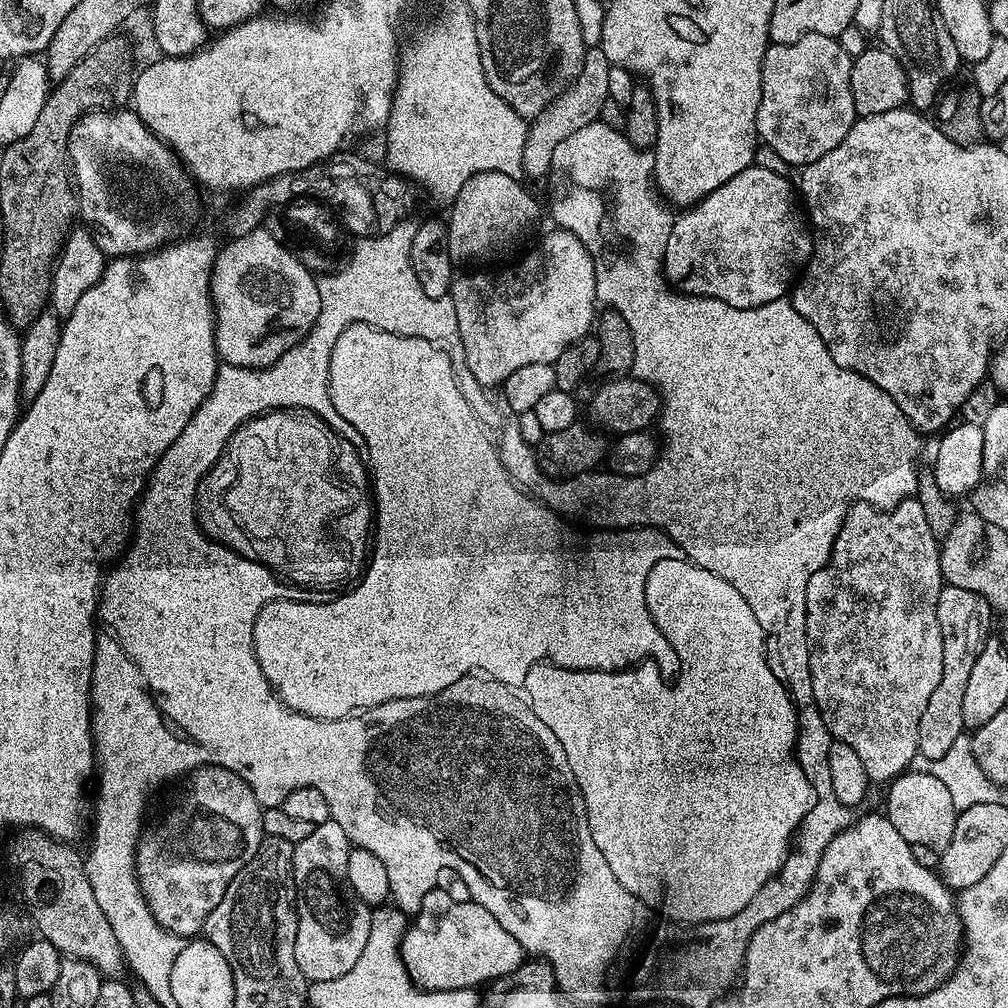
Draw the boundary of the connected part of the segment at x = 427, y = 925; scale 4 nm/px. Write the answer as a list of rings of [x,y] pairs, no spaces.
[[[435,887],[426,894],[420,911],[400,943],[401,958],[410,975],[427,991],[479,989],[509,976],[526,959],[525,945],[510,934],[481,904],[472,900],[454,902],[450,894]]]

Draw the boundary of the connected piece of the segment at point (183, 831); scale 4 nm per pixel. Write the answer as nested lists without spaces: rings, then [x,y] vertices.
[[[206,764],[195,769],[187,780],[180,801],[165,814],[164,821],[153,832],[145,831],[141,835],[136,845],[136,880],[157,924],[181,938],[196,938],[203,933],[206,918],[219,908],[238,873],[254,854],[258,854],[258,846],[265,837],[262,826],[264,809],[243,778],[219,764]]]

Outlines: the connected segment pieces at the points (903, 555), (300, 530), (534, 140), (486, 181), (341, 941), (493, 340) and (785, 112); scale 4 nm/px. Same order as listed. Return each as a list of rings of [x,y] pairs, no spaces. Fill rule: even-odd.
[[[909,498],[893,508],[875,508],[873,504],[863,502],[852,505],[840,527],[838,538],[832,547],[832,556],[827,566],[818,570],[806,586],[806,638],[808,639],[808,675],[814,690],[814,702],[822,714],[822,722],[830,730],[833,741],[851,746],[862,758],[862,767],[866,769],[869,781],[873,785],[887,785],[911,765],[918,754],[918,722],[930,702],[930,694],[938,690],[938,681],[942,678],[942,630],[938,626],[938,594],[945,587],[944,576],[940,573],[940,545],[938,537],[930,530],[926,522],[926,513],[918,498]]]
[[[282,408],[254,416],[245,424],[241,424],[240,429],[232,435],[230,456],[237,464],[237,480],[228,488],[227,506],[253,541],[277,540],[284,547],[285,554],[288,555],[287,563],[290,567],[298,570],[301,575],[308,576],[309,581],[312,582],[352,579],[355,581],[361,575],[366,564],[366,557],[370,552],[370,533],[374,528],[374,504],[370,499],[370,472],[366,467],[365,457],[357,445],[351,444],[348,437],[335,432],[321,416],[309,412],[307,408]]]
[[[590,46],[585,49],[583,64],[576,78],[568,85],[554,103],[536,116],[528,127],[526,142],[523,144],[522,170],[526,178],[540,180],[551,173],[555,147],[560,142],[599,119],[602,106],[608,99],[607,80],[611,64],[606,58],[603,47]]]
[[[479,172],[464,183],[450,205],[452,213],[446,216],[448,225],[448,249],[453,261],[488,260],[508,252],[528,232],[528,227],[536,220],[536,200],[523,188],[521,181],[509,174]]]
[[[332,819],[315,825],[310,835],[302,838],[292,850],[292,870],[296,874],[296,917],[298,934],[294,938],[294,962],[309,982],[326,982],[330,978],[342,978],[346,970],[354,970],[354,962],[362,955],[370,935],[370,920],[373,909],[354,894],[346,878],[346,858],[350,858],[353,845],[346,830]]]
[[[556,228],[552,233],[517,266],[513,272],[476,272],[473,276],[457,275],[452,281],[450,289],[450,298],[454,302],[454,310],[458,314],[458,330],[460,331],[460,345],[464,348],[464,356],[468,360],[468,364],[475,371],[476,375],[481,378],[492,376],[493,385],[500,386],[506,378],[510,378],[510,374],[514,374],[514,370],[520,369],[522,366],[531,366],[534,362],[542,362],[543,364],[555,365],[556,360],[562,354],[562,350],[566,350],[574,342],[581,340],[583,336],[589,335],[593,331],[594,321],[598,316],[598,301],[596,298],[596,275],[594,274],[594,262],[592,255],[586,250],[586,246],[582,244],[572,232],[567,232],[564,228]]]
[[[806,34],[798,42],[769,43],[762,58],[762,98],[758,106],[756,134],[763,147],[775,150],[790,166],[803,166],[830,154],[857,120],[854,94],[850,90],[850,70],[854,57],[842,50],[839,39],[826,34]]]

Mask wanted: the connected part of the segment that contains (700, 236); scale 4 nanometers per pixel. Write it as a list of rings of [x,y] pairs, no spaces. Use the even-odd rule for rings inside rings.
[[[753,166],[742,170],[742,174],[734,174],[730,182],[685,207],[681,211],[684,213],[673,219],[670,238],[666,242],[664,274],[669,285],[686,296],[718,298],[739,308],[757,308],[766,302],[785,299],[790,285],[812,255],[810,224],[802,211],[797,189],[790,181],[788,176],[774,170]]]

